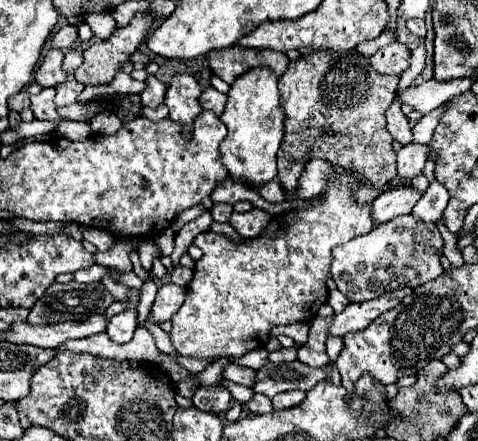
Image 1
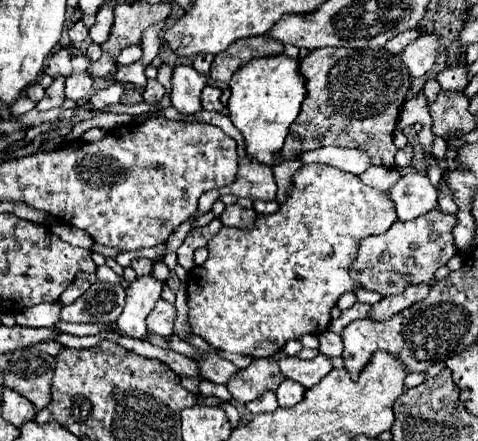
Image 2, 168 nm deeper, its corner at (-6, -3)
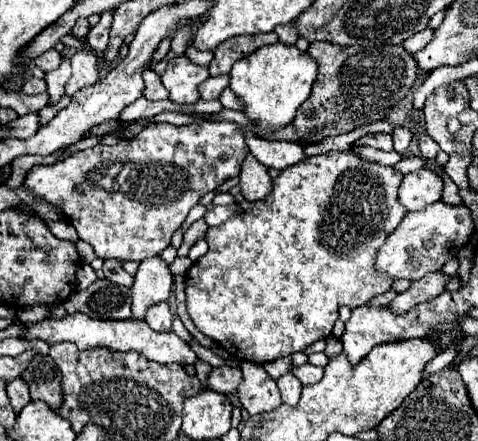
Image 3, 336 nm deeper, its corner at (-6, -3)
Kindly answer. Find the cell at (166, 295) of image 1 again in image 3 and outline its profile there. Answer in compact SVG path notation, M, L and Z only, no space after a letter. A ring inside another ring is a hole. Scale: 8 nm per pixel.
M157 302L153 304L147 314L145 314L145 322L153 328L153 330L159 330L159 332L167 332L171 330L171 324L173 324L173 314L169 310L169 304L167 302Z

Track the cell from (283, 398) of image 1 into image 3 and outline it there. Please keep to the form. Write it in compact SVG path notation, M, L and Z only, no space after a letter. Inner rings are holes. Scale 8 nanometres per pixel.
M285 374L277 380L277 386L281 390L281 398L285 404L289 406L297 406L299 404L299 396L301 396L301 382L293 376L293 374Z

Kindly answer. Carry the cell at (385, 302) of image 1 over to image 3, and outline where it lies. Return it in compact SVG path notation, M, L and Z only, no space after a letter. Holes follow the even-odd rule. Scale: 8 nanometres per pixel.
M435 272L435 274L427 274L423 276L421 280L415 280L411 282L409 290L407 292L401 292L393 302L391 302L391 308L397 312L397 314L405 314L407 310L411 310L413 306L421 304L421 302L429 302L431 298L439 296L443 290L445 290L445 284L451 280L451 276L445 276L441 272Z

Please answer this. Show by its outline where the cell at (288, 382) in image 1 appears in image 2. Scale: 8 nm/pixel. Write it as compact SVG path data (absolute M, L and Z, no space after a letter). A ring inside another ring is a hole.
M273 358L253 360L245 370L239 370L239 376L233 376L227 388L233 398L239 402L251 402L265 392L275 392L283 382L283 374L279 364Z

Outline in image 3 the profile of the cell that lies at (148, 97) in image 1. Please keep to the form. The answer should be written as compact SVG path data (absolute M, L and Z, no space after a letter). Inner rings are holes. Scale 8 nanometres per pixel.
M147 68L143 72L143 80L145 80L145 98L147 100L163 100L163 98L169 98L167 88L161 84L161 78L153 70Z

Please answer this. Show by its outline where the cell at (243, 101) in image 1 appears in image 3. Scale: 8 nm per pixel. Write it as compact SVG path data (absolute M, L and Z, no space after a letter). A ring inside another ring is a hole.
M283 42L263 46L257 52L241 58L233 64L229 88L239 96L243 112L259 128L283 128L293 122L297 108L309 98L311 86L317 78L317 62L301 52L295 44L287 46Z

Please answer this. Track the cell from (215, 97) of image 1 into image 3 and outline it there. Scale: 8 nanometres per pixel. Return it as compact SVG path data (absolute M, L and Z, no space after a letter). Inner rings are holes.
M211 76L207 78L201 86L199 86L199 94L203 100L217 100L221 96L221 92L229 86L229 76Z

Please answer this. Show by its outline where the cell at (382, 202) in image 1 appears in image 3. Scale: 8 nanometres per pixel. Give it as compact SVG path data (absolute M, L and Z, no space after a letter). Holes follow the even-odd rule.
M421 168L403 178L399 186L399 202L407 210L423 210L429 204L441 200L443 178L429 168Z

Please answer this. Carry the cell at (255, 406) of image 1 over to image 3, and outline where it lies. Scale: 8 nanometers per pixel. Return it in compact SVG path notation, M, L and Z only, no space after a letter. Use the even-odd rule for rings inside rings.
M241 362L241 372L243 372L243 382L237 394L243 408L251 416L261 412L271 412L283 404L277 382L265 372L261 364Z

